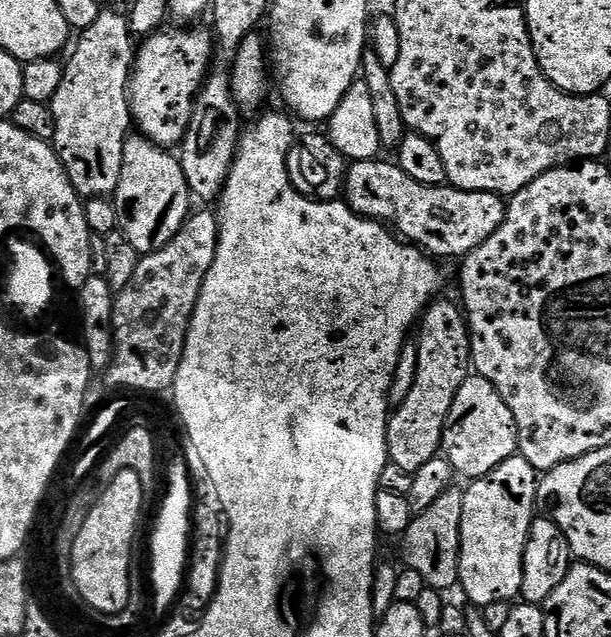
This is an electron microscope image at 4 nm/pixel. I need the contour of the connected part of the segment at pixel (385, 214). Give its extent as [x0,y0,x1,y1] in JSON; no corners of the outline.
[345,160,507,259]

